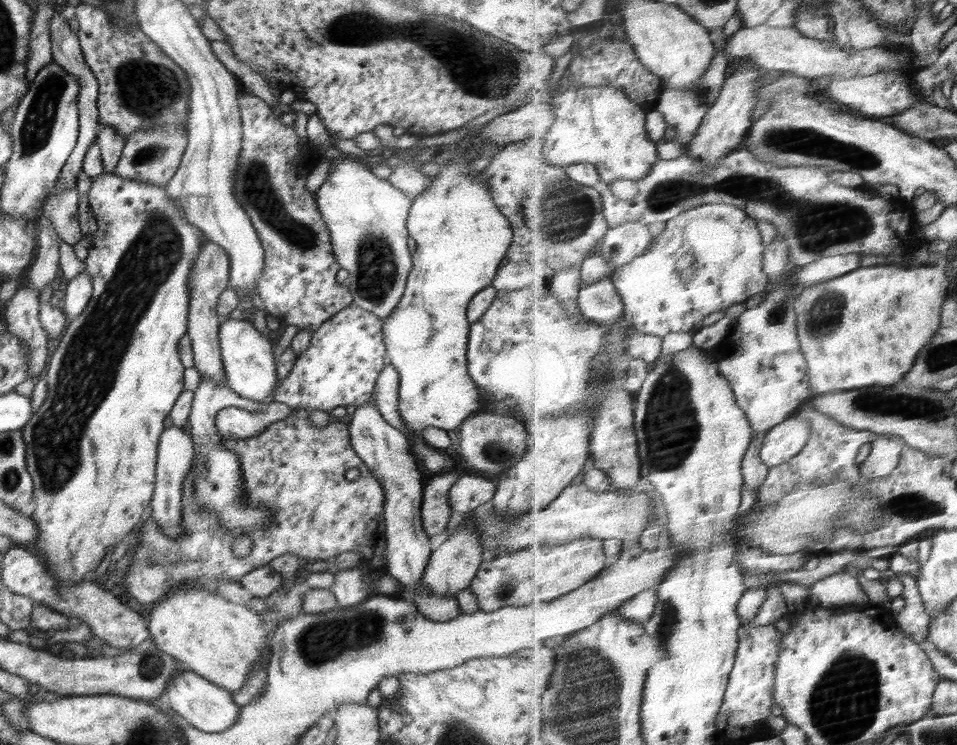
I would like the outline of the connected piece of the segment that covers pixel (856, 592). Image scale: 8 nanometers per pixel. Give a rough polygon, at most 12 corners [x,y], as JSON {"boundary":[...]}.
{"boundary":[[850,569],[818,581],[812,601],[828,608],[870,601]]}

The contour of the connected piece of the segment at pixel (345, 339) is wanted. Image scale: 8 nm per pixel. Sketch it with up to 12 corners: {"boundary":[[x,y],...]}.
{"boundary":[[352,303],[313,333],[270,394],[332,412],[372,397],[382,326]]}

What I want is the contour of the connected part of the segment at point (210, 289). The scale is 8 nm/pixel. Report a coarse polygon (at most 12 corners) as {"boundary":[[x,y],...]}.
{"boundary":[[207,242],[188,274],[193,367],[225,384],[220,294],[230,258]]}

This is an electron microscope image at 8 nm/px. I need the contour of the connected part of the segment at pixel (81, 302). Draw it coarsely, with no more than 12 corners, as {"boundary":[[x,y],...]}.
{"boundary":[[88,272],[67,281],[60,306],[67,322],[82,314],[92,294]]}

